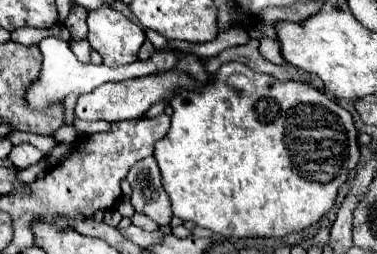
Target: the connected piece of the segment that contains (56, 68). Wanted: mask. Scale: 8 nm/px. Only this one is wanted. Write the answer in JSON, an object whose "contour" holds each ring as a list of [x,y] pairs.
{"contour":[[[44,38],[40,44],[40,50],[44,54],[44,64],[42,64],[42,74],[40,78],[28,88],[26,92],[26,102],[34,108],[34,110],[44,110],[46,106],[64,100],[68,94],[86,94],[92,88],[98,88],[100,84],[106,82],[116,82],[116,80],[128,80],[128,78],[138,78],[138,76],[146,76],[146,74],[158,74],[158,72],[166,72],[172,70],[176,64],[176,54],[172,52],[154,52],[152,58],[144,60],[144,62],[134,62],[134,64],[126,64],[120,68],[108,68],[104,64],[82,64],[74,52],[70,50],[68,42],[64,42],[62,38]]]}

